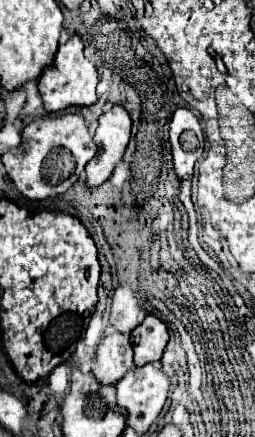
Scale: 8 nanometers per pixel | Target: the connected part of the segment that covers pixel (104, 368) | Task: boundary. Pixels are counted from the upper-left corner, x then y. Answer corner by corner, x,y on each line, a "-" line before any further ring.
121,333
103,337
95,361
95,379
101,385
115,385
133,367
133,349
129,337
123,337

